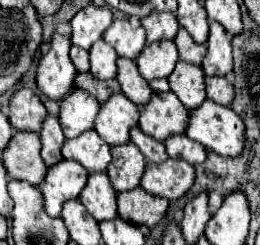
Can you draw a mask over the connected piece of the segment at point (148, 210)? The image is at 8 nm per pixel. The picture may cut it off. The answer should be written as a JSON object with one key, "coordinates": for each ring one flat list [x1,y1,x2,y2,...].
{"coordinates":[[141,186,117,194,117,214,139,226,155,226,165,218,169,200,145,192]]}

